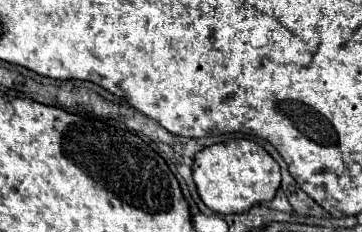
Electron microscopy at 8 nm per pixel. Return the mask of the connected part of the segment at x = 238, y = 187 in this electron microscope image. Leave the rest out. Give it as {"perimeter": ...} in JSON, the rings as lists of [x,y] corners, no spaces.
{"perimeter":[[[233,138],[197,152],[193,180],[207,208],[217,214],[241,214],[257,204],[271,202],[281,184],[281,174],[279,164],[259,144],[245,138]]]}

